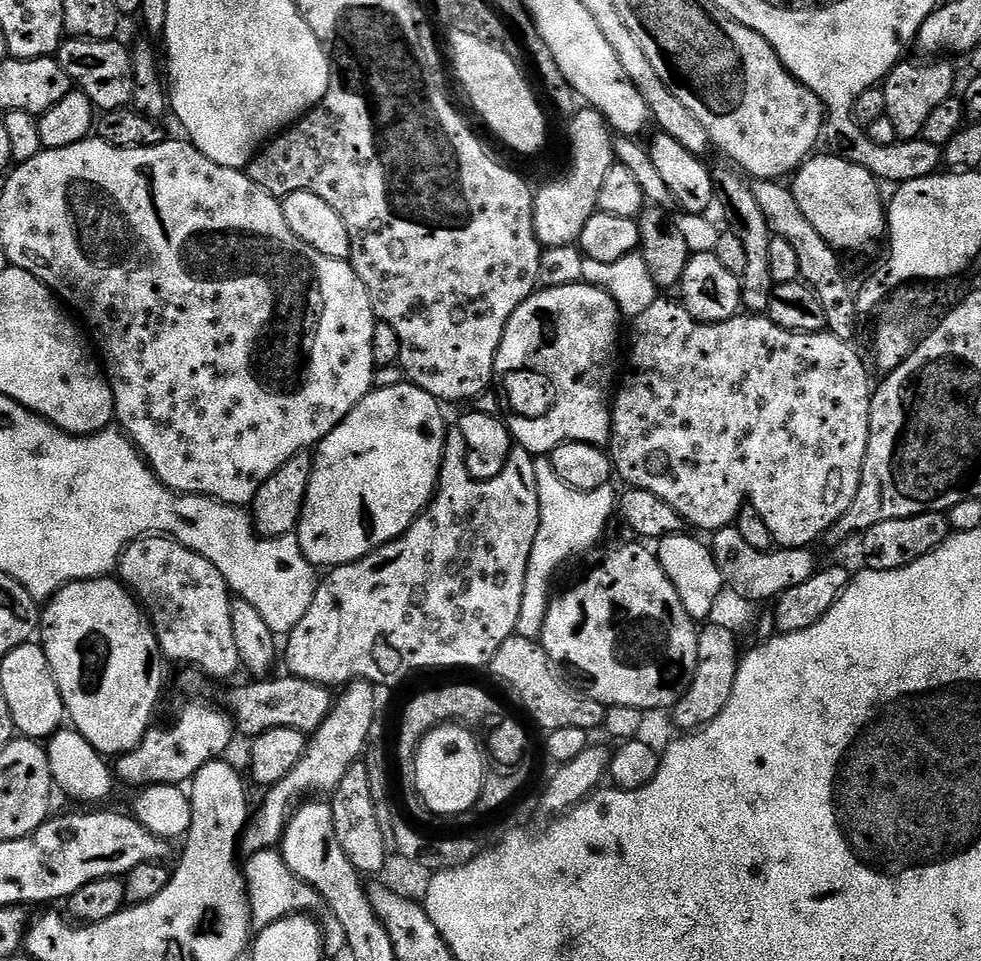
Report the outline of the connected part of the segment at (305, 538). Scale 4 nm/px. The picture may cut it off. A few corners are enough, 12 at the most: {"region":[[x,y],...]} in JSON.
{"region":[[377,388],[316,445],[294,535],[317,569],[436,495],[441,401]]}

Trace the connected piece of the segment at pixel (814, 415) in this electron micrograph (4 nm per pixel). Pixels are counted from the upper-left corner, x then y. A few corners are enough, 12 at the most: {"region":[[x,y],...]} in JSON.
{"region":[[764,314],[631,321],[610,455],[705,534],[806,548],[874,384]]}

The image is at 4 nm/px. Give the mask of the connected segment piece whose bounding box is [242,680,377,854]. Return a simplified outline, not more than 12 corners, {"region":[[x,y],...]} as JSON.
{"region":[[354,680],[271,785],[242,837],[245,853],[284,839],[294,809],[335,792],[376,720],[377,689]]}

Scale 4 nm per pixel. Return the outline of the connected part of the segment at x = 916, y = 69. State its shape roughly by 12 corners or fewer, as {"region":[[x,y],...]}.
{"region":[[901,62],[883,81],[897,141],[923,137],[953,99],[956,68]]}

